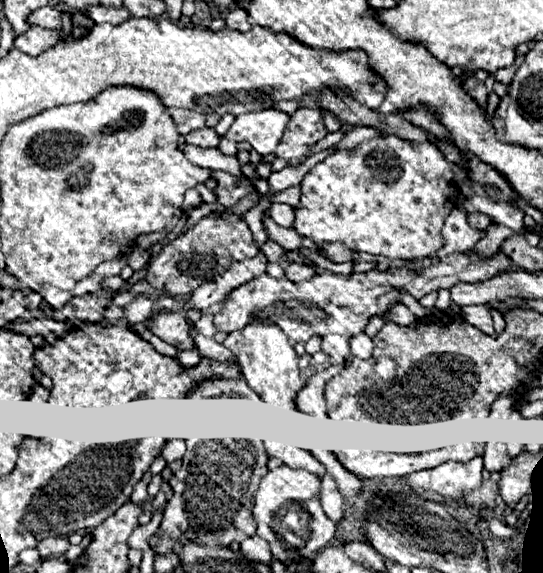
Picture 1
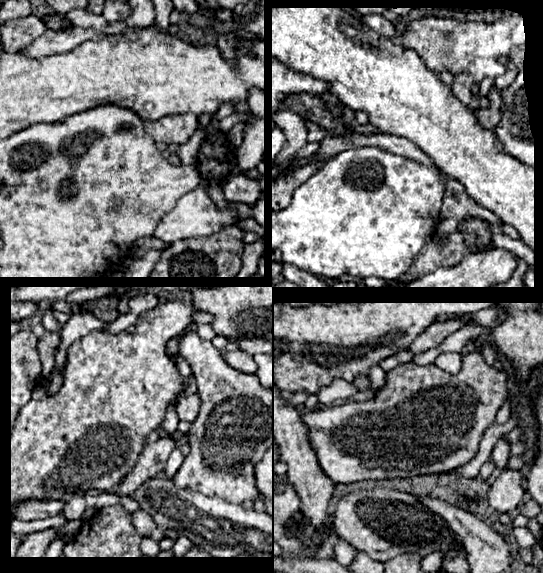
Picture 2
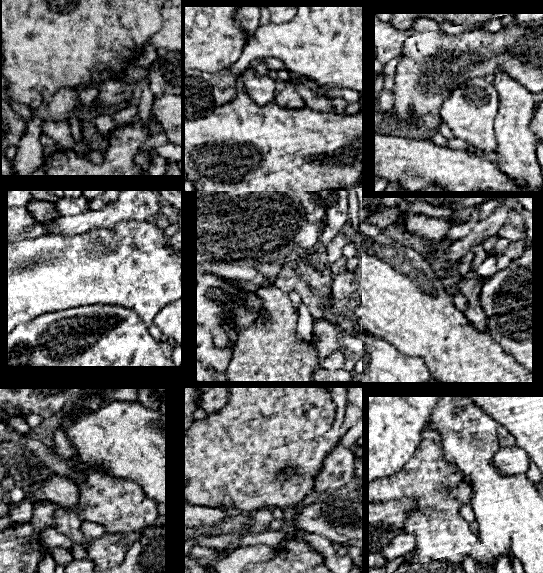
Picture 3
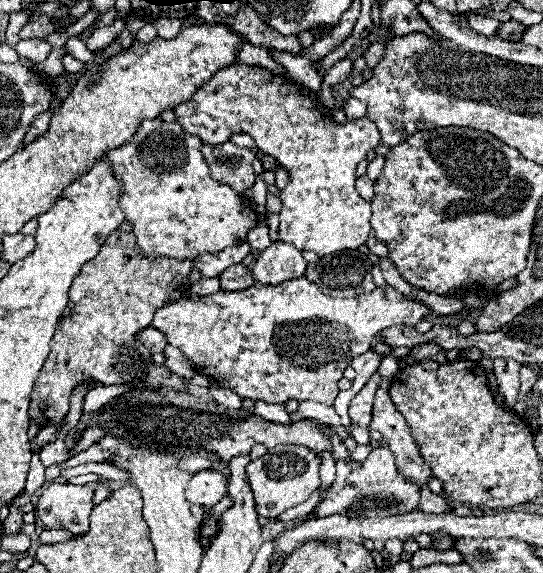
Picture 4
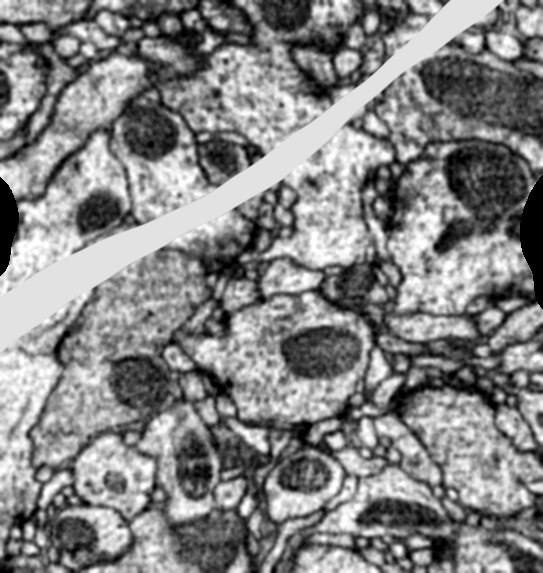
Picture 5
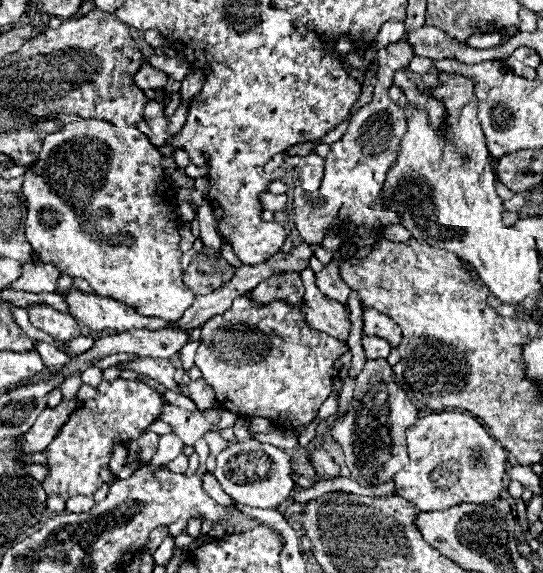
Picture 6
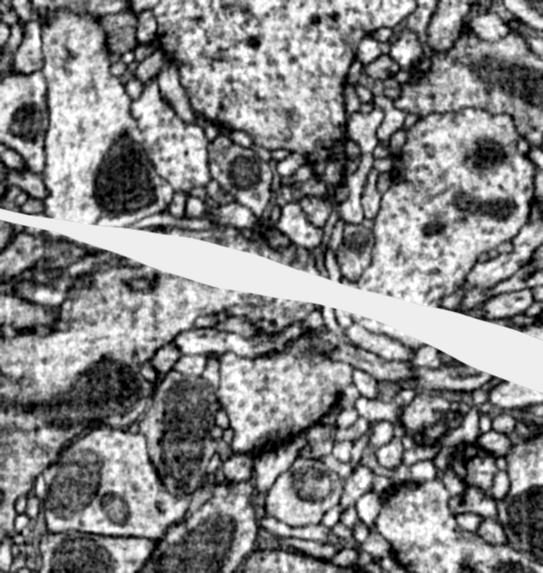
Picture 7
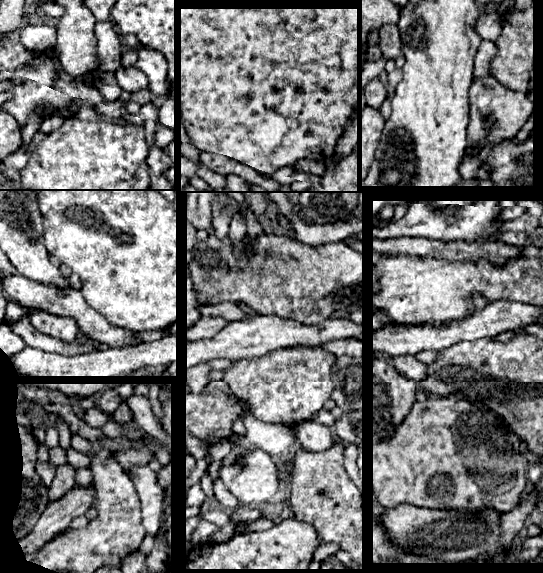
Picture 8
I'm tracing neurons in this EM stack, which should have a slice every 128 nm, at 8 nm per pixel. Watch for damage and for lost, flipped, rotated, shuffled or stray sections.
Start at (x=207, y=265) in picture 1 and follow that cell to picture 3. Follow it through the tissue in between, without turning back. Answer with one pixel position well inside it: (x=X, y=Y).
(x=193, y=96)

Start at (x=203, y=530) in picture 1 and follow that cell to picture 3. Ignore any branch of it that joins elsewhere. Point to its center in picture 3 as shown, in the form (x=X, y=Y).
(x=245, y=223)

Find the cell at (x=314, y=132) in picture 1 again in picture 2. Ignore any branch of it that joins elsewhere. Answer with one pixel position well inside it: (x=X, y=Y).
(x=291, y=125)

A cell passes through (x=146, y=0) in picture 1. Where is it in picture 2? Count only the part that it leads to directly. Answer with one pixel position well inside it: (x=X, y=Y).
(x=115, y=11)

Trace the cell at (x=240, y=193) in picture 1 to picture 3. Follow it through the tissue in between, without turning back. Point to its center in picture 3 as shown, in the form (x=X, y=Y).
(x=248, y=16)

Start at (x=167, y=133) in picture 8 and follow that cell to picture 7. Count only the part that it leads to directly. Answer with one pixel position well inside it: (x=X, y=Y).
(x=505, y=77)

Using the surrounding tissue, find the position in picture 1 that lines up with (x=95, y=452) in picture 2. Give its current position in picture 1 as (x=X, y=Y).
(x=84, y=488)

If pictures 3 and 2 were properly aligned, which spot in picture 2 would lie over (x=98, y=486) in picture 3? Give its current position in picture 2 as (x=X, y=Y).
(x=299, y=99)

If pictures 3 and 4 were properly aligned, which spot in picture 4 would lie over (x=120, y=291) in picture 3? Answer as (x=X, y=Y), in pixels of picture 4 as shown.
(x=416, y=112)

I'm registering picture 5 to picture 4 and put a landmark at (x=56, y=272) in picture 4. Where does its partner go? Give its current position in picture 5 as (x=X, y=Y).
(x=45, y=257)

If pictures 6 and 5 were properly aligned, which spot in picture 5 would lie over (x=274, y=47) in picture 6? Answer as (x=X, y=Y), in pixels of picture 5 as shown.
(x=249, y=42)

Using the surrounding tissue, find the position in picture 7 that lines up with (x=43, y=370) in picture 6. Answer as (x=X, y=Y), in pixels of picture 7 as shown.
(x=506, y=391)

